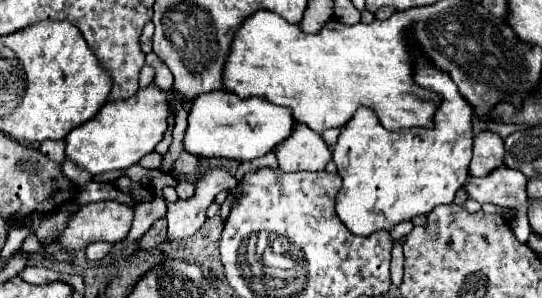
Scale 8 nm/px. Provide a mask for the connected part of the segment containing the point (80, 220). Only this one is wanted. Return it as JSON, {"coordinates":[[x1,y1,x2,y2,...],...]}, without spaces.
{"coordinates":[[102,201,84,205,74,217,70,217,68,227,58,237,66,249,84,249,94,241,122,241,132,225,134,207,118,201]]}

